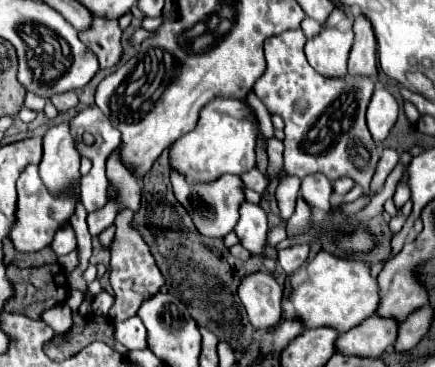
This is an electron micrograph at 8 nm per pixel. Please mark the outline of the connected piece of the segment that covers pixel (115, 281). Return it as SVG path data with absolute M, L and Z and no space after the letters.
M123 211L121 215L117 215L117 219L115 219L117 233L115 233L115 243L111 245L109 269L111 269L111 287L115 291L115 303L109 311L109 317L115 321L125 321L125 319L133 317L137 313L139 305L147 297L155 295L165 283L161 271L155 265L155 259L149 253L147 243L139 237L137 231L131 229L131 217L133 217L133 211Z

